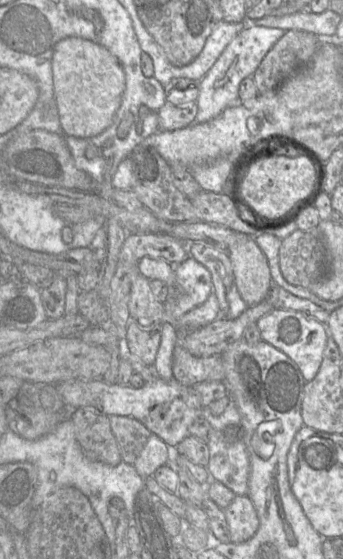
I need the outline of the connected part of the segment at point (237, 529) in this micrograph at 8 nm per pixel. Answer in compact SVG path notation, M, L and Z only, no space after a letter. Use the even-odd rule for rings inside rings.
M236 495L231 504L224 509L224 513L231 542L245 542L257 532L259 518L253 502L247 495Z

